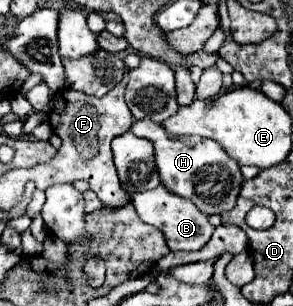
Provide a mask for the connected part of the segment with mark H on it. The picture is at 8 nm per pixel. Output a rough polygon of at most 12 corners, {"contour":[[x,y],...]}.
{"contour":[[151,119],[165,189],[207,215],[235,207],[243,177],[219,143],[169,135]]}

